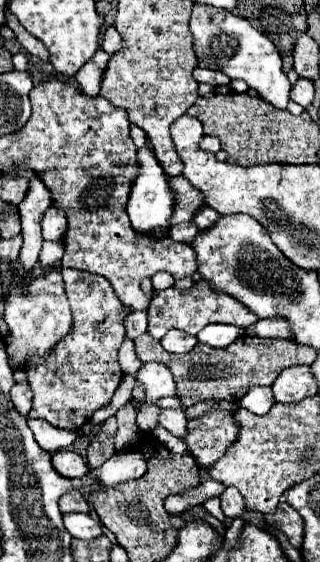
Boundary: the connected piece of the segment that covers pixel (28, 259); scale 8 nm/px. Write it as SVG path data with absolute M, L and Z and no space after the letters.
M39 177L29 179L29 193L25 195L25 201L17 205L19 217L21 217L21 235L23 235L23 247L19 253L19 265L25 271L21 275L21 289L25 289L25 281L29 279L31 271L37 265L43 235L41 235L41 219L43 213L51 205L51 195L43 181Z

